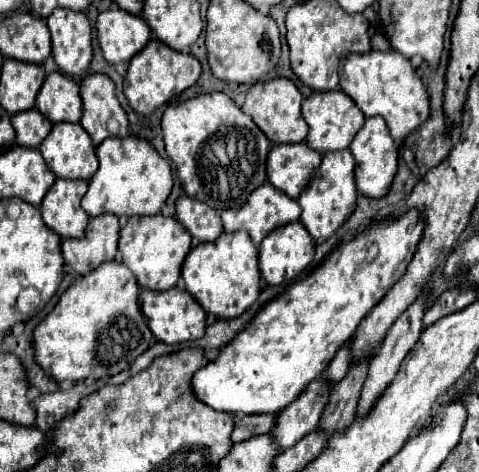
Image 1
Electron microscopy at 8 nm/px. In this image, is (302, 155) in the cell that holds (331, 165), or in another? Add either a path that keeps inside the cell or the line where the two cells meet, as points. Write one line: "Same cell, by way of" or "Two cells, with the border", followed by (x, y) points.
Two cells, with the border (297, 200), (306, 186), (310, 184), (310, 180), (314, 178), (314, 174), (316, 174), (316, 170), (322, 161), (322, 154)

